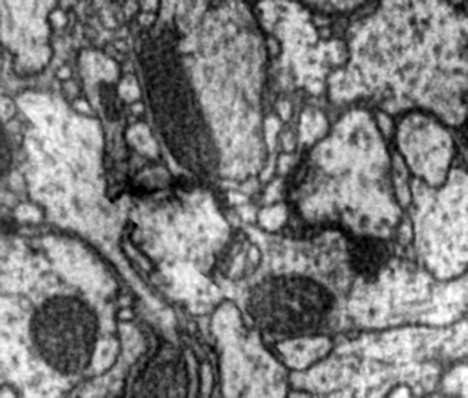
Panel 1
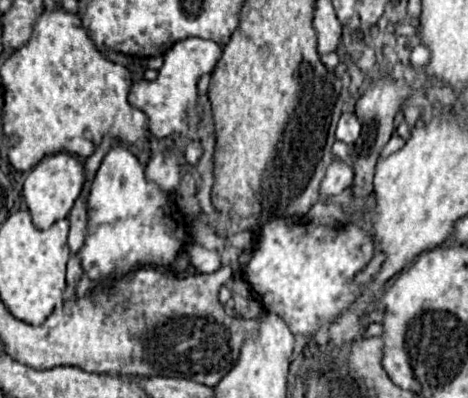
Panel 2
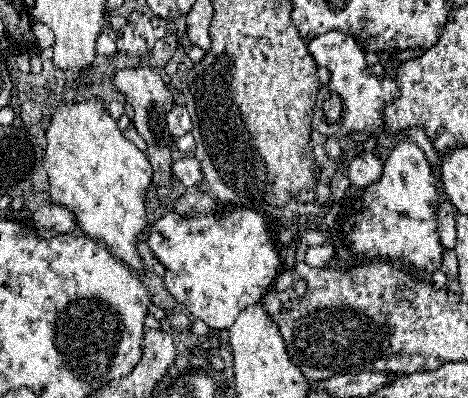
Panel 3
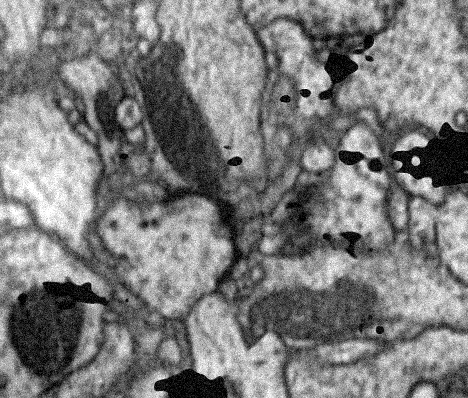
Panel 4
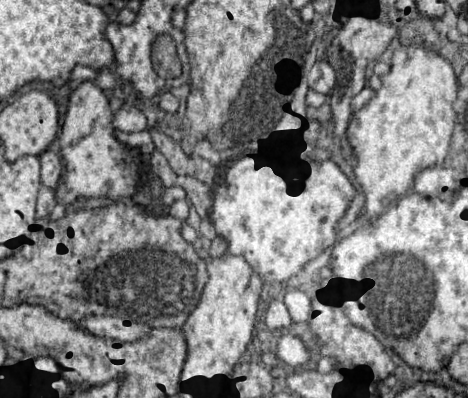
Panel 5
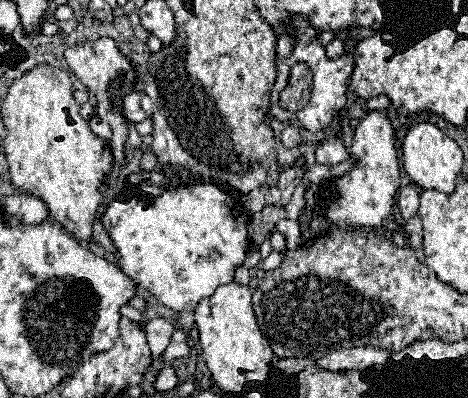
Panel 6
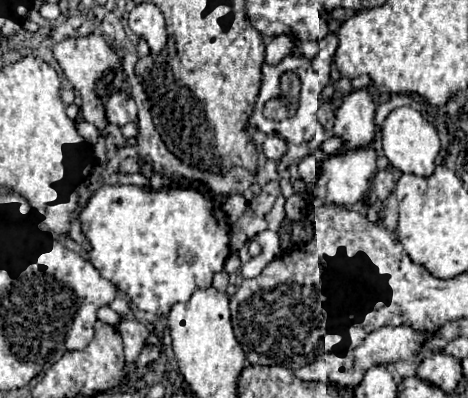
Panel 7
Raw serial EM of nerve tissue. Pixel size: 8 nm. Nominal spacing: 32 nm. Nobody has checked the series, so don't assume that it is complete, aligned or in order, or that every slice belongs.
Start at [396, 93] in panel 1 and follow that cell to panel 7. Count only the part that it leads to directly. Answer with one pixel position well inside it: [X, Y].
[419, 43]

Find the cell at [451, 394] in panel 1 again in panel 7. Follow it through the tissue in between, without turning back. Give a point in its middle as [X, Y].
[440, 370]

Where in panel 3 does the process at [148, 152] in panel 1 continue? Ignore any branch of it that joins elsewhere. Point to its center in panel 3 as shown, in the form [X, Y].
[188, 170]

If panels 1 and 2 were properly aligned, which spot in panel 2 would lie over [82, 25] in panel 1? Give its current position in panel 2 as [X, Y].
[393, 63]

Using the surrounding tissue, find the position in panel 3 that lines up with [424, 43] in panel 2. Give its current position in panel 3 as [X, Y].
[104, 33]

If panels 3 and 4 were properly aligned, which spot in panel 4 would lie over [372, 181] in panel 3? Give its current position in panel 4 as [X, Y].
[323, 166]

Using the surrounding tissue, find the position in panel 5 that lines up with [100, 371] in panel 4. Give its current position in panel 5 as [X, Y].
[345, 334]

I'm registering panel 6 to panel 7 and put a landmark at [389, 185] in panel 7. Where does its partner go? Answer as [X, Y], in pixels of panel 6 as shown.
[412, 203]

